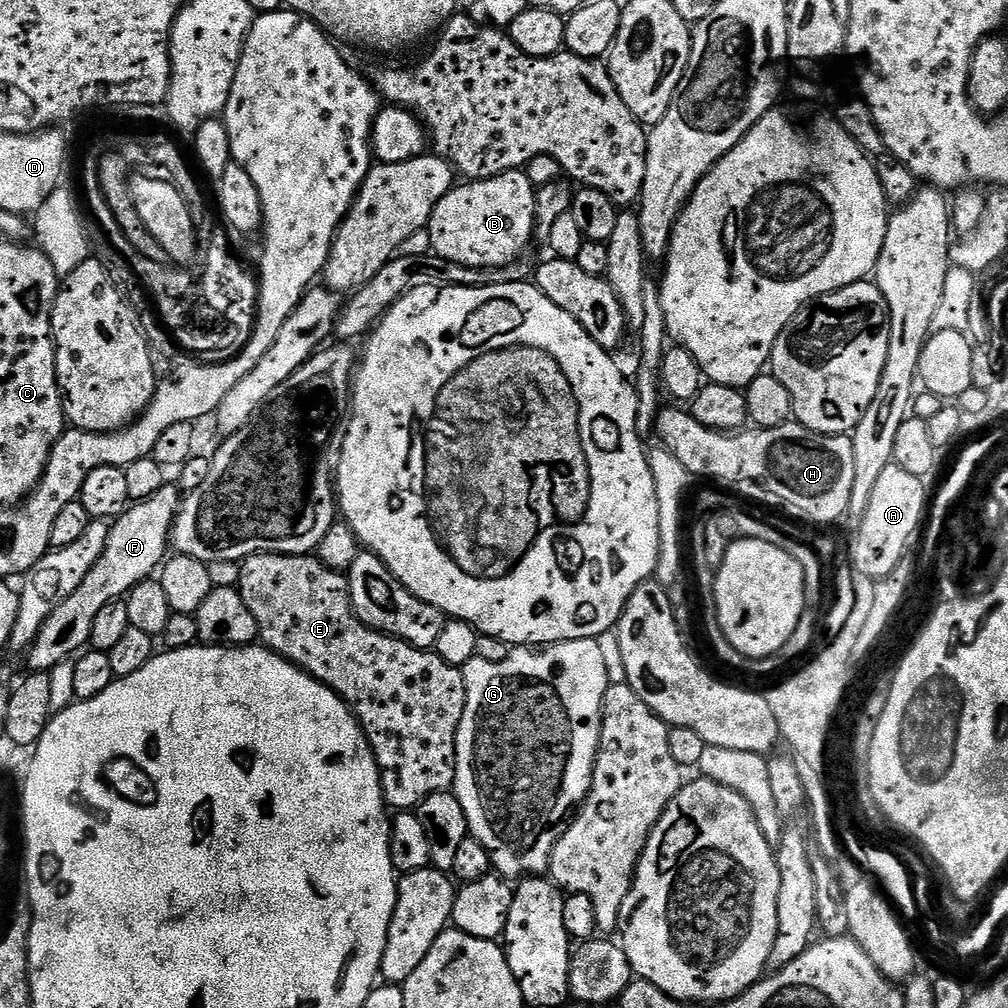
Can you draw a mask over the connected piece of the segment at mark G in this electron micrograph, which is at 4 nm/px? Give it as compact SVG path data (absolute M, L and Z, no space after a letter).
M562 640L559 644L533 650L528 646L520 646L509 651L505 660L483 660L483 655L476 655L473 660L463 666L466 682L466 706L462 714L462 722L458 726L456 739L456 782L454 791L458 802L462 802L462 810L466 810L468 830L471 836L486 850L492 859L492 867L501 877L516 882L521 878L536 878L548 872L548 863L552 861L554 846L562 838L562 834L579 813L583 803L592 789L592 771L596 765L596 751L600 749L600 727L602 726L602 706L604 695L609 686L606 664L599 650L599 642L595 640Z

